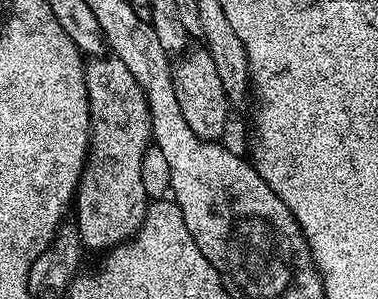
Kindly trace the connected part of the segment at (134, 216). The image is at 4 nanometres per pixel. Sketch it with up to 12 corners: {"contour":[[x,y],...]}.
{"contour":[[113,57],[85,64],[90,147],[72,215],[83,248],[132,238],[148,200],[146,94]]}

